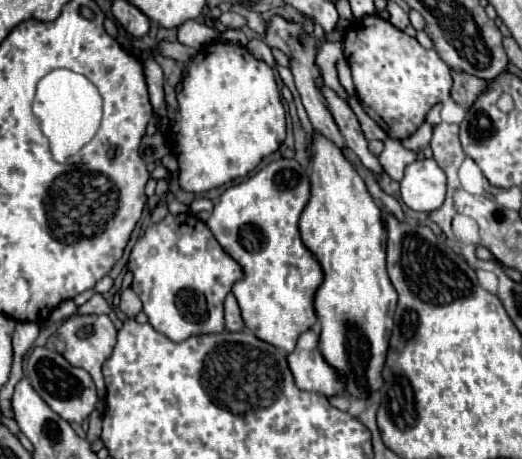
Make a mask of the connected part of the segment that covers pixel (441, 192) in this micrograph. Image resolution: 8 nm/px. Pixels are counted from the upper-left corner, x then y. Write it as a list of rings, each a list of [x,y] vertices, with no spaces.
[[[418,158],[406,166],[402,186],[402,200],[416,212],[434,212],[444,204],[446,174],[434,160]]]

